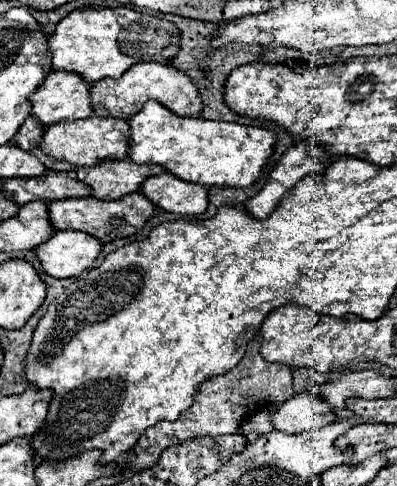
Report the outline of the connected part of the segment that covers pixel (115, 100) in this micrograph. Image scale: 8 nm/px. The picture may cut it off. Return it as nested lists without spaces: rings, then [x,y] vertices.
[[[140,62],[128,68],[128,72],[124,72],[120,78],[98,80],[96,84],[92,84],[90,92],[92,92],[94,114],[116,116],[124,120],[130,120],[130,116],[140,112],[140,108],[144,108],[148,100],[156,100],[168,106],[178,116],[200,116],[204,108],[200,92],[194,86],[192,78],[182,70],[178,70],[176,66],[172,68],[172,64],[158,64],[158,62]]]

